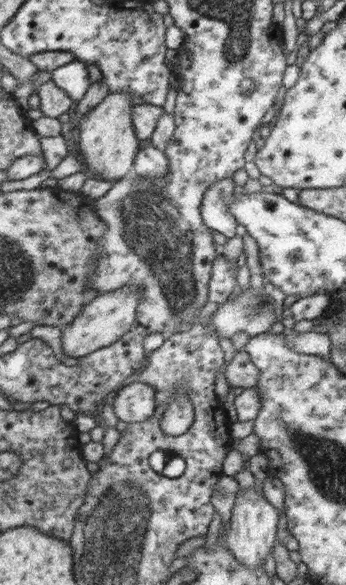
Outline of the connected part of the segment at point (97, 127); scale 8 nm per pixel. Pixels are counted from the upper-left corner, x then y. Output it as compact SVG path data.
M126 91L108 92L101 103L85 113L80 123L78 143L82 169L93 175L96 173L101 181L115 182L133 165L139 145L133 135L133 107L133 96Z

